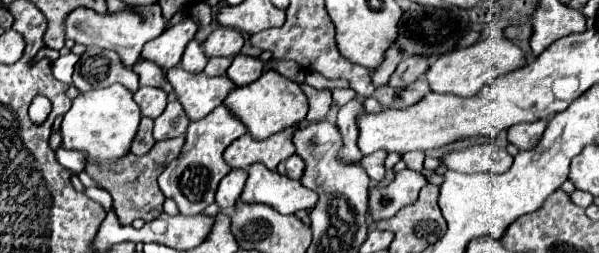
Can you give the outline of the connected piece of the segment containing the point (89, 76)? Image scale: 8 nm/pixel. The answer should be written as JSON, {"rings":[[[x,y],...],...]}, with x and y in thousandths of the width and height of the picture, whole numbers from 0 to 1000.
{"rings":[[[147,190],[124,261],[120,332],[134,364],[157,348],[177,348],[190,324],[210,340],[217,364],[230,356],[230,292],[220,269],[210,269],[197,213],[170,190]]]}

